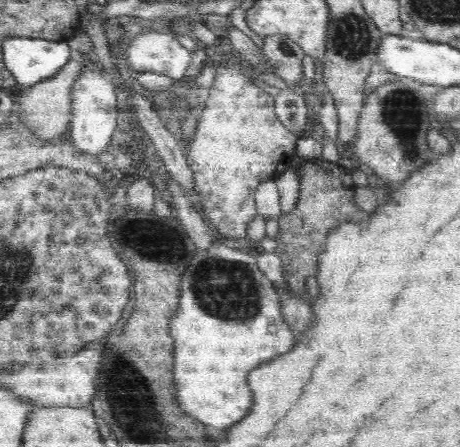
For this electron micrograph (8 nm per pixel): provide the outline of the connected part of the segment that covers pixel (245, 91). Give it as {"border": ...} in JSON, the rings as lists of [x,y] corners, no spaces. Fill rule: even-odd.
{"border":[[[230,58],[216,68],[215,81],[208,92],[208,103],[200,112],[195,136],[185,148],[186,161],[195,178],[195,194],[201,200],[200,210],[209,218],[207,222],[211,222],[211,226],[221,228],[217,230],[219,234],[223,234],[221,238],[231,238],[231,243],[247,237],[245,228],[258,214],[254,198],[257,186],[265,180],[276,179],[294,165],[293,157],[296,155],[298,141],[277,119],[274,98],[259,86],[251,84],[253,80],[249,80],[248,70],[241,68],[239,61],[240,58]]]}

